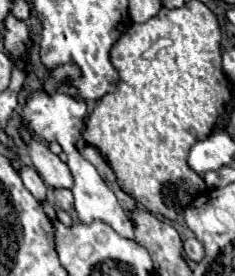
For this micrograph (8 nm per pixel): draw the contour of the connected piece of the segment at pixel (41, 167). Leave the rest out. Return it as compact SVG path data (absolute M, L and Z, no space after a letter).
M20 132L20 134L28 146L28 154L30 154L32 164L34 164L36 172L40 174L40 178L50 188L72 188L74 178L72 178L68 166L56 154L52 154L46 144L36 142L32 136L28 136L28 132Z

